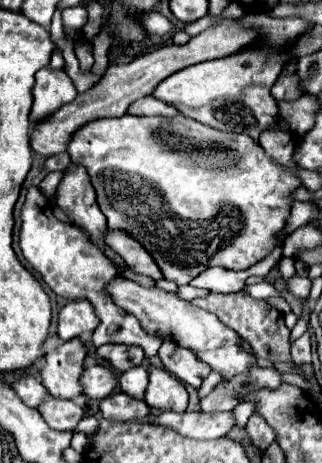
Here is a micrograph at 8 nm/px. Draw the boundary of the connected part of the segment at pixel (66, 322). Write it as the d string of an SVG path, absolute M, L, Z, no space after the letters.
M88 300L68 302L58 314L58 336L62 340L72 340L76 336L88 334L98 326L98 318Z

